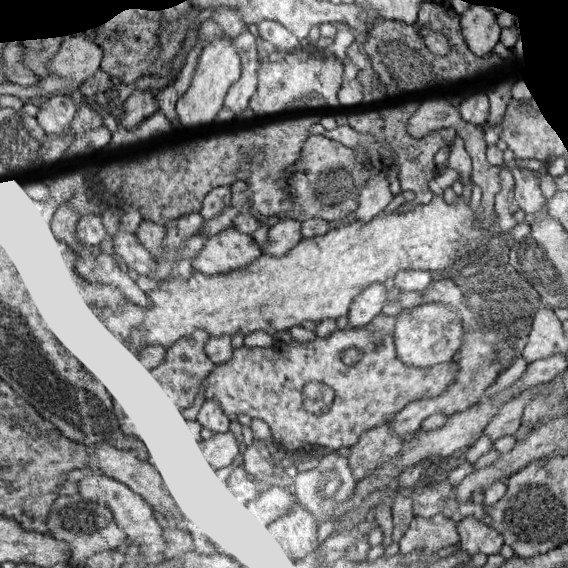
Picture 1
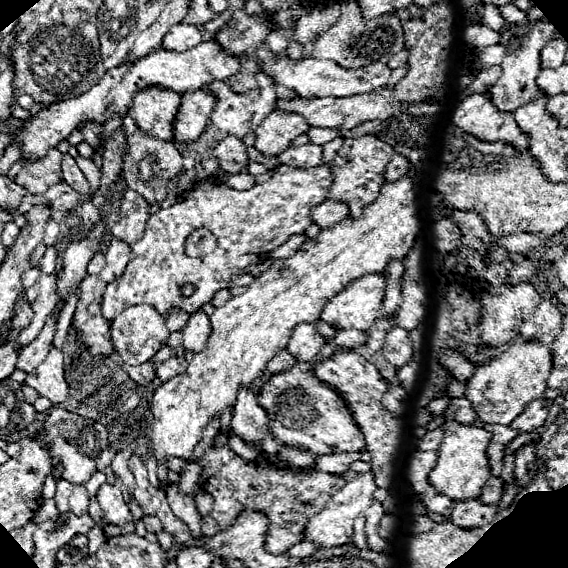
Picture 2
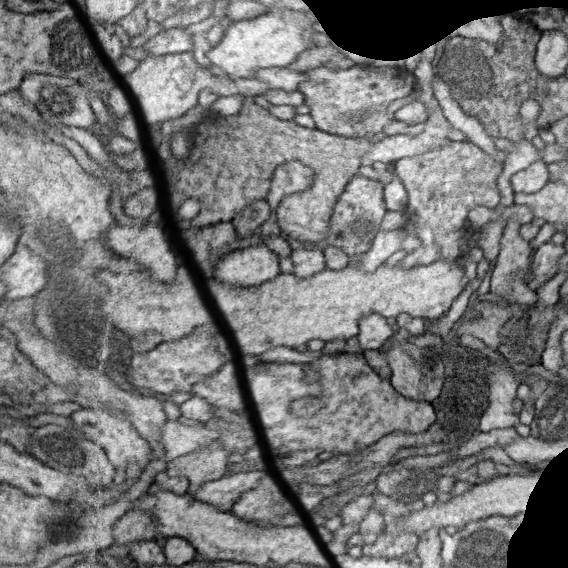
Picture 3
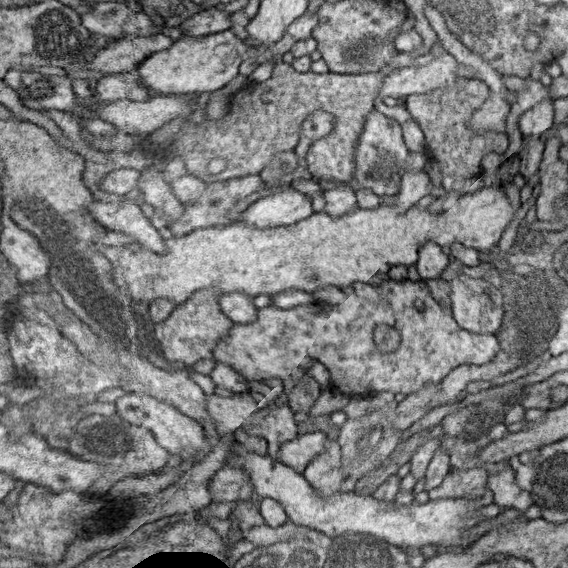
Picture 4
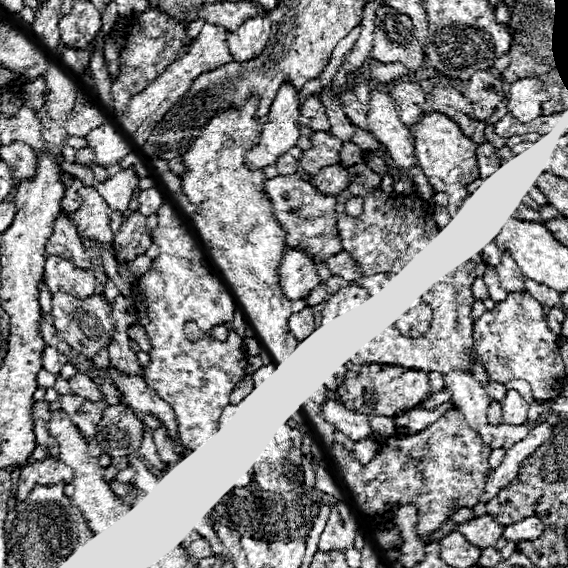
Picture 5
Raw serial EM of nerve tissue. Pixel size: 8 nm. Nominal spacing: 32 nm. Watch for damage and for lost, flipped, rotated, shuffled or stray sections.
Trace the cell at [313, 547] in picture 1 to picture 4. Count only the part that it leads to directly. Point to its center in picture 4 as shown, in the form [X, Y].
[325, 473]

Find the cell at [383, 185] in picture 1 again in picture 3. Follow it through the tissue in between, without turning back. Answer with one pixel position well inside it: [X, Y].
[387, 243]

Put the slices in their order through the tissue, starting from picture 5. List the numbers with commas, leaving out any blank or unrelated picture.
5, 3, 4, 2, 1

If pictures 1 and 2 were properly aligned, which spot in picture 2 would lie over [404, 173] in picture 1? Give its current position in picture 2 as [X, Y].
[235, 465]

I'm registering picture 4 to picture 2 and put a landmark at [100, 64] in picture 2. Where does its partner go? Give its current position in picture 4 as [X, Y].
[334, 547]

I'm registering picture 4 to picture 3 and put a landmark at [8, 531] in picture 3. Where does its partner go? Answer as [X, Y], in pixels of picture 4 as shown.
[31, 533]

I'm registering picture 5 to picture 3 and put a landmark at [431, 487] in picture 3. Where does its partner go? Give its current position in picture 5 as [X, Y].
[117, 461]

